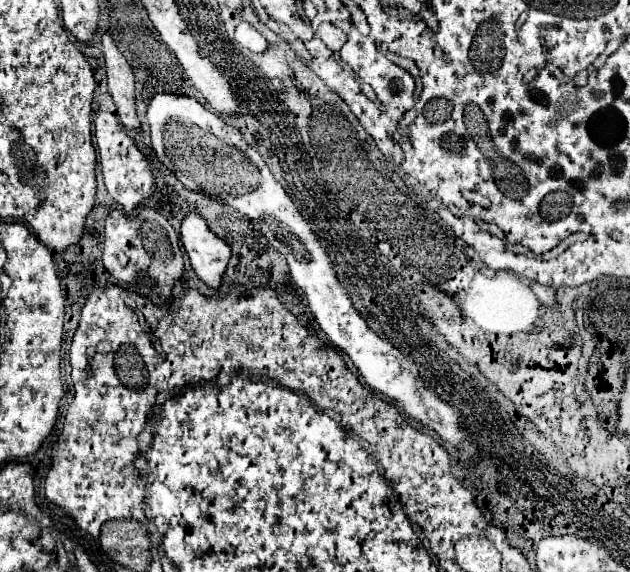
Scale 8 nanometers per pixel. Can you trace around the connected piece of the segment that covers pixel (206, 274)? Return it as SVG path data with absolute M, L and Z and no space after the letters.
M188 211L180 227L182 243L196 275L210 287L218 287L230 259L230 247L210 231L198 211Z

